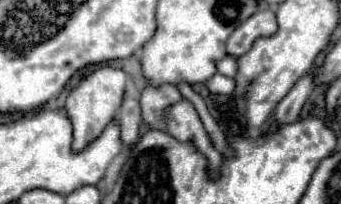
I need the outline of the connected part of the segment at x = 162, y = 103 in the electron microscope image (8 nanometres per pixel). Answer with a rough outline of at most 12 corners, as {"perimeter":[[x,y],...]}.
{"perimeter":[[173,85],[145,87],[141,117],[147,129],[165,131],[163,109],[183,95]]}

